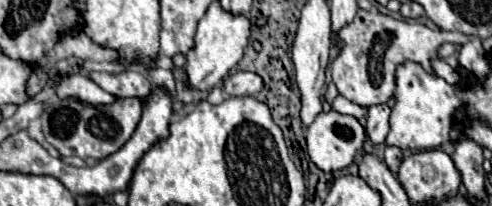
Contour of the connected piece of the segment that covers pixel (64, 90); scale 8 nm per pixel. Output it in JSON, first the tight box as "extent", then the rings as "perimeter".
{"extent":[57,74,117,106],"perimeter":[[[80,74],[67,76],[57,84],[59,98],[79,98],[79,102],[87,102],[91,106],[111,104],[117,98],[99,88],[92,80]]]}

